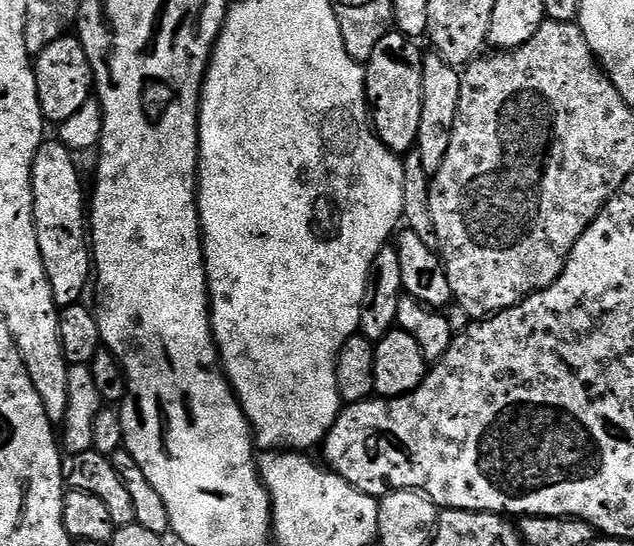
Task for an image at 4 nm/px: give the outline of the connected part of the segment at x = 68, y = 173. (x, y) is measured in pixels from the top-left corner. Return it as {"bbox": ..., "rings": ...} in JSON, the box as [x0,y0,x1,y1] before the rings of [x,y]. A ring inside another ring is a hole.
{"bbox":[32,140,92,307],"rings":[[[43,140],[32,163],[32,191],[34,192],[34,222],[44,259],[44,271],[52,287],[52,299],[60,307],[79,304],[86,293],[86,284],[92,281],[92,249],[88,244],[88,197],[82,194],[82,177],[78,174],[75,154],[61,140]]]}

